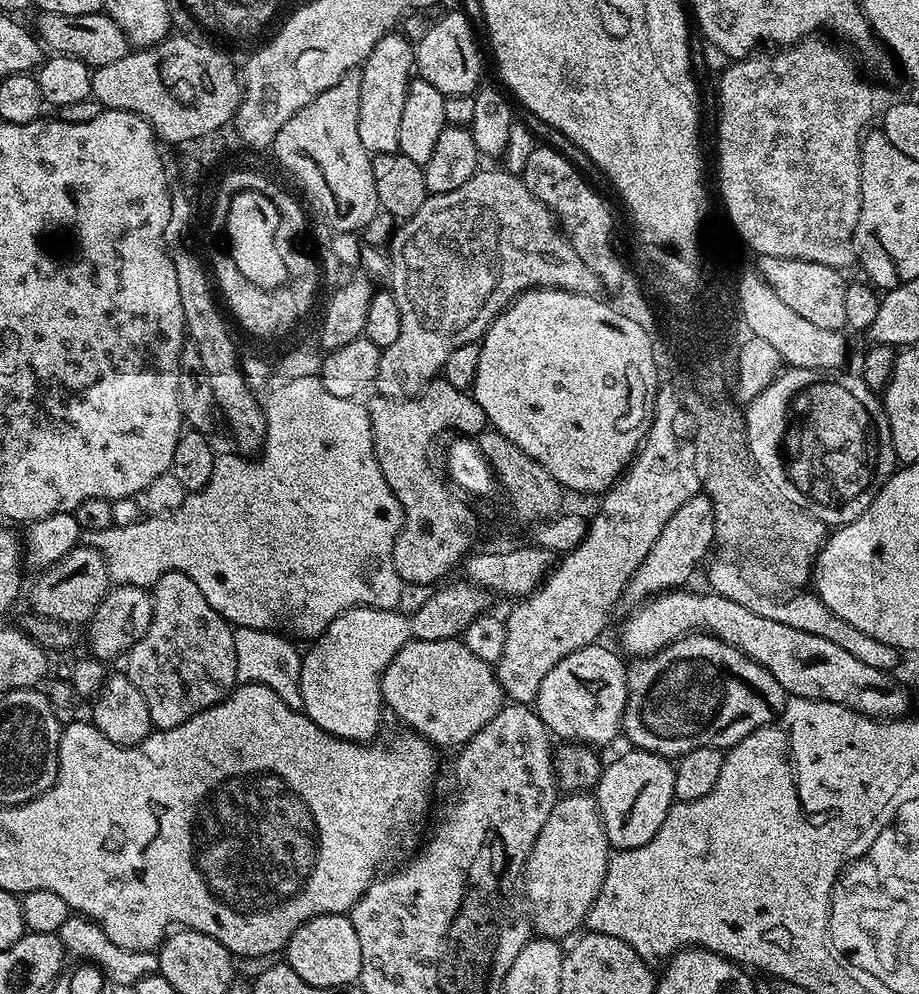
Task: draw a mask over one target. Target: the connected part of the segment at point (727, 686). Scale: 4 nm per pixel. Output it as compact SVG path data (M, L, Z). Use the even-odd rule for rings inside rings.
M693 634L691 636L683 636L672 644L666 645L660 652L633 659L628 664L628 698L626 700L626 710L624 711L622 732L625 737L628 735L628 740L632 743L629 745L633 749L641 752L653 752L665 758L679 758L690 750L698 750L699 748L727 750L734 747L738 742L742 742L742 738L746 738L750 733L755 732L757 728L765 728L772 723L774 717L783 709L785 703L786 693L782 690L782 686L778 686L776 679L761 664L756 664L749 656L742 654L742 650L738 650L733 644L727 644L724 640L719 640L717 636Z

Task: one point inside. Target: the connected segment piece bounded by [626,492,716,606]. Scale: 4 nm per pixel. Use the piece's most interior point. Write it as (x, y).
(685, 540)

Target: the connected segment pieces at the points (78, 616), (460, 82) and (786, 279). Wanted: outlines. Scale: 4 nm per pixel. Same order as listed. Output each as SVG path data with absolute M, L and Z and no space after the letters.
M87 546L71 548L57 564L43 569L37 576L40 577L32 588L31 611L73 626L84 626L91 621L110 587L108 567L102 554Z
M448 12L441 20L433 19L426 38L415 41L414 49L414 68L419 79L430 82L444 97L472 96L481 87L480 71L484 64L480 61L480 48L466 13Z
M759 257L758 271L764 280L794 310L794 314L802 314L806 322L814 322L814 326L822 326L826 330L841 331L847 325L846 320L846 280L841 273L830 266L822 266L818 262L802 262L794 258Z

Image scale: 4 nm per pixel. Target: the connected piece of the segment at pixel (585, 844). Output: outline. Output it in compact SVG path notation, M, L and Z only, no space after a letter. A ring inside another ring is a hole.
M588 792L561 795L554 810L550 810L550 818L546 818L546 826L542 826L522 873L522 892L530 913L530 924L537 937L560 942L563 936L581 931L589 910L598 898L598 890L602 890L609 859L610 845L604 833L604 824L600 821L600 807L596 804L595 795Z

